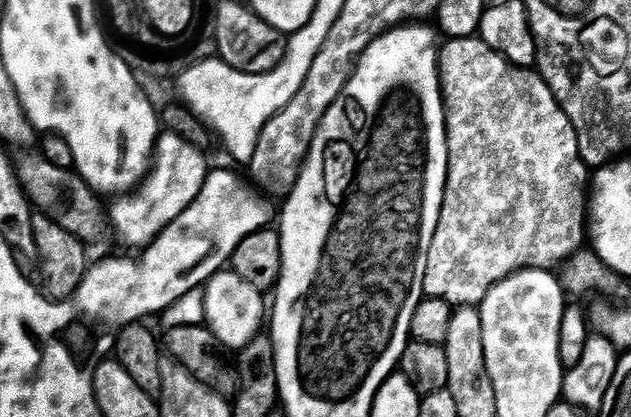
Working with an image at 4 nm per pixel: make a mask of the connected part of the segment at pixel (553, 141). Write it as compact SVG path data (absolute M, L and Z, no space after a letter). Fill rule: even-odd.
M483 38L448 39L439 48L440 61L440 94L444 96L444 110L446 112L446 130L448 132L448 180L444 190L442 209L438 217L438 229L434 235L434 241L430 241L430 253L426 264L426 277L424 278L424 294L430 299L444 299L453 305L479 305L483 303L488 290L495 283L500 283L507 275L514 271L525 269L552 269L563 264L564 260L581 250L586 243L586 216L590 211L590 169L580 158L578 149L578 137L574 125L570 125L570 117L558 105L552 91L544 84L543 79L535 70L517 67L509 61L501 52L485 45ZM518 109L540 109L540 115L544 115L544 123L540 125L540 137L536 137L536 143L530 143L530 153L524 155L522 147L514 147L510 141L510 111Z

